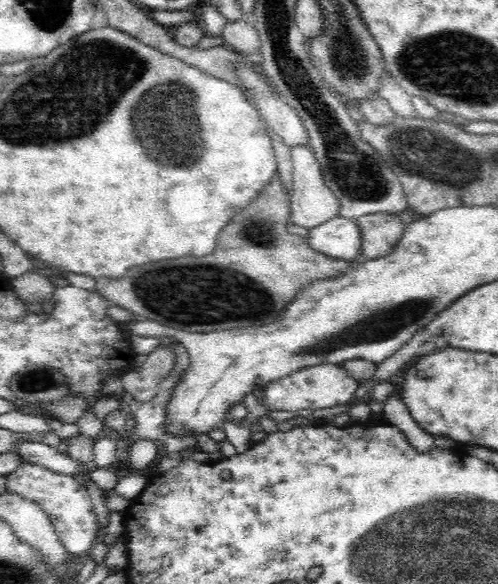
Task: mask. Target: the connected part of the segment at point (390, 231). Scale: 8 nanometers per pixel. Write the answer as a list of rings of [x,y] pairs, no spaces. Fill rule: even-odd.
[[[386,212],[362,216],[355,222],[361,232],[360,257],[368,260],[389,255],[406,226],[398,215]]]

